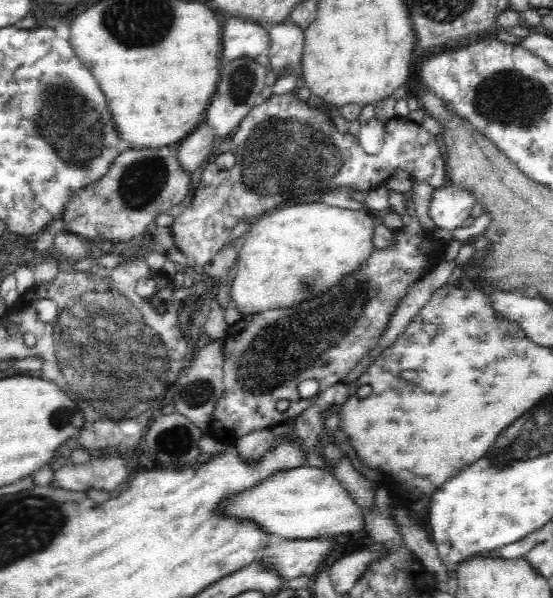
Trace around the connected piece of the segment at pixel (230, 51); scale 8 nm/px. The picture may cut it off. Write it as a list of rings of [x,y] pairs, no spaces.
[[[226,18],[221,36],[219,60],[222,65],[238,58],[256,60],[266,54],[270,42],[264,27],[241,18]]]

